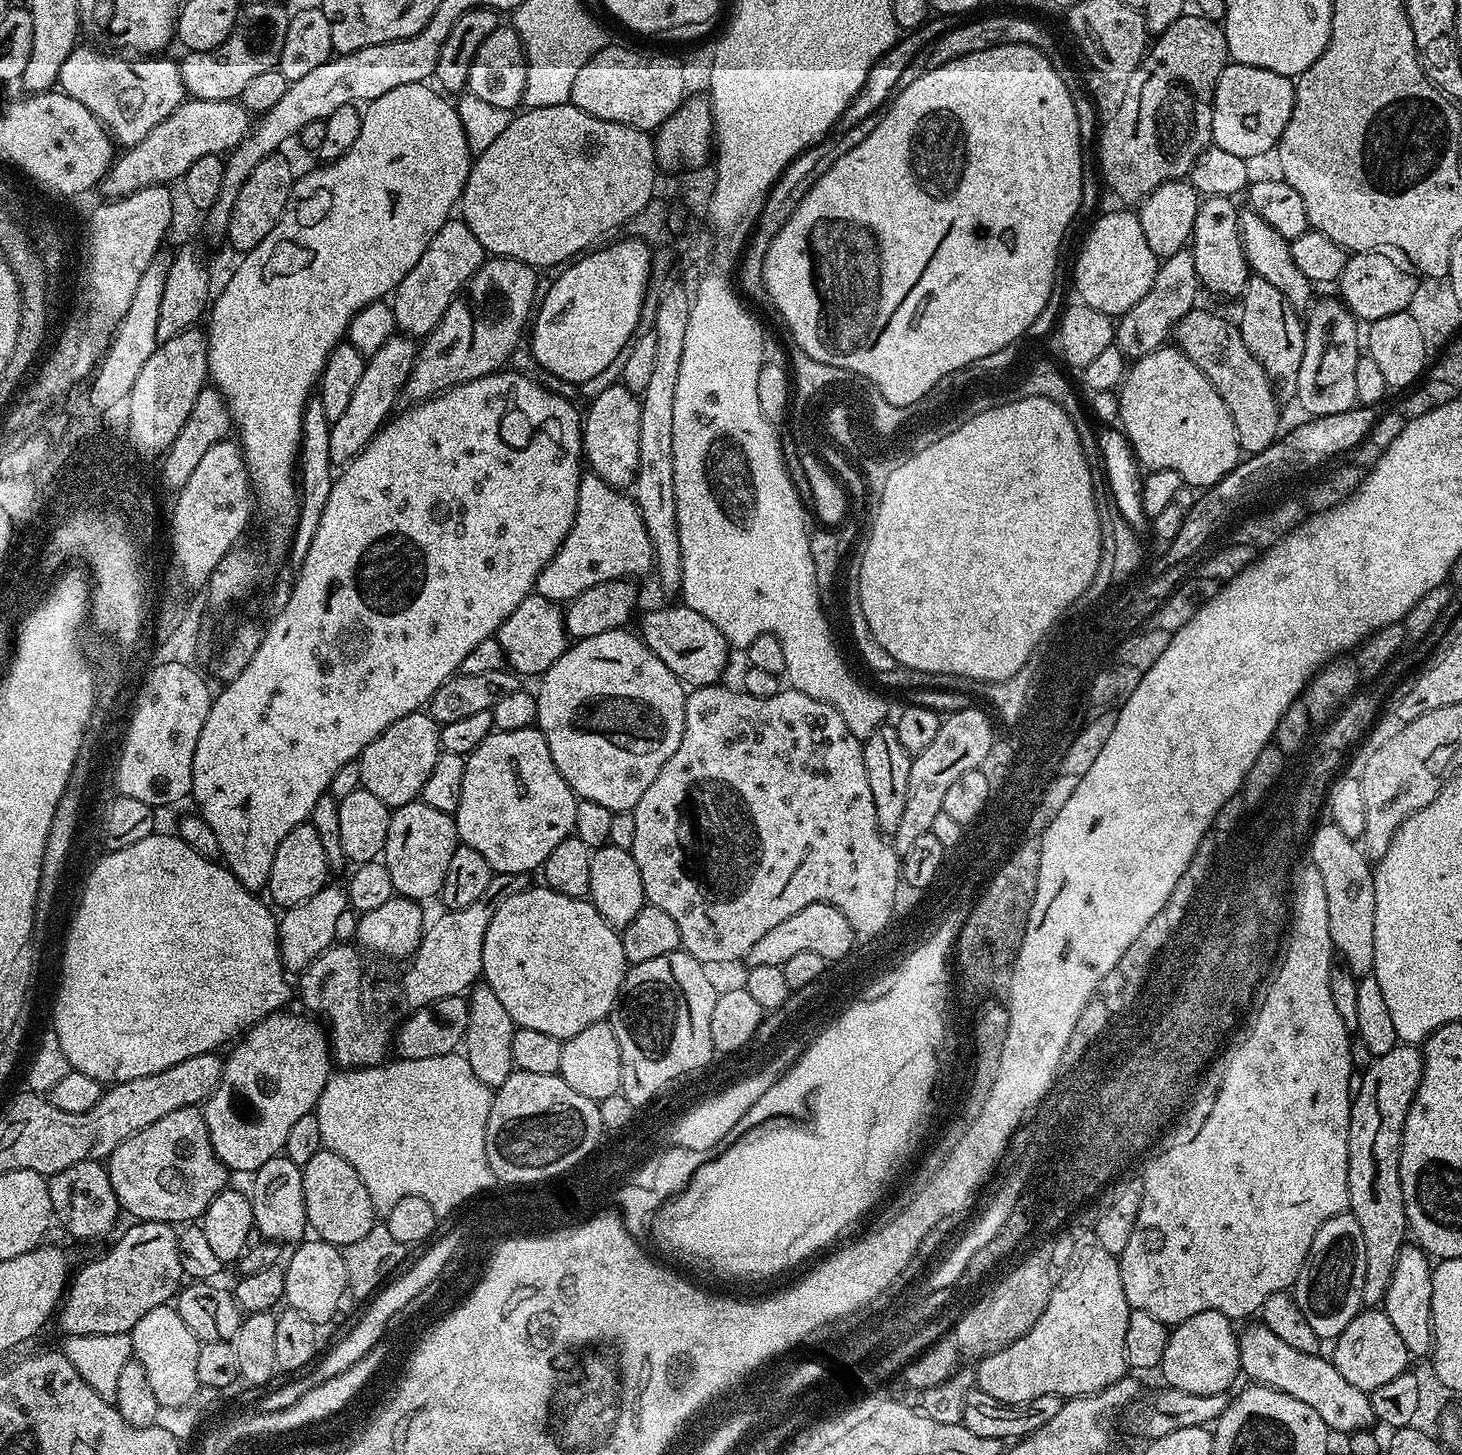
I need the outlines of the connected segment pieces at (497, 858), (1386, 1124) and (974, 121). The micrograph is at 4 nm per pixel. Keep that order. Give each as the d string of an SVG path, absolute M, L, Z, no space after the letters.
M533 726L522 730L489 732L486 739L473 752L467 753L462 774L462 798L458 798L458 810L454 813L456 834L460 844L478 850L492 867L493 873L506 876L532 874L546 862L550 850L566 837L573 835L576 826L576 801L572 787L562 778L554 758L550 758L550 746Z
M1397 1043L1395 1048L1375 1057L1372 1063L1363 1069L1362 1086L1359 1087L1358 1094L1352 1097L1348 1135L1348 1208L1358 1226L1362 1226L1362 1242L1366 1242L1366 1278L1362 1294L1364 1304L1368 1306L1376 1306L1383 1301L1390 1286L1396 1258L1409 1235L1406 1206L1402 1206L1400 1147L1408 1107L1420 1085L1423 1069L1424 1058L1421 1049L1411 1044Z
M999 44L990 50L978 50L978 54L966 54L966 58L954 58L954 62L946 62L918 78L909 80L893 95L886 111L871 125L873 128L857 144L853 143L848 153L842 154L825 170L809 191L801 197L799 203L791 209L788 221L781 226L777 236L770 242L763 267L767 299L780 311L780 316L784 319L789 334L792 335L791 343L801 347L816 362L841 367L842 370L864 376L881 392L887 402L896 407L908 407L912 403L925 399L940 380L948 378L953 372L967 369L968 365L976 360L987 361L997 355L995 352L1010 347L1019 336L1027 337L1031 333L1034 318L1038 318L1038 314L1042 314L1042 310L1053 299L1052 283L1056 280L1056 263L1060 260L1060 243L1063 242L1064 235L1067 234L1068 227L1071 226L1072 219L1075 218L1076 211L1080 208L1080 195L1084 192L1084 168L1080 165L1082 137L1078 130L1078 114L1074 110L1072 101L1074 92L1073 89L1068 89L1067 82L1060 77L1059 70L1048 59L1049 57L1040 49L1029 44Z

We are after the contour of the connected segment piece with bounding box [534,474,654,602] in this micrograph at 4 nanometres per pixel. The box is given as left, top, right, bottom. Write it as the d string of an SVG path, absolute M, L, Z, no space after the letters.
M584 474L580 477L580 489L578 490L578 506L576 507L576 517L574 518L574 526L570 526L570 534L566 534L566 538L562 542L562 546L554 554L554 558L543 568L536 579L535 595L545 596L547 600L555 600L557 602L567 602L575 598L578 594L582 594L582 590L590 590L590 586L598 586L602 582L610 582L611 580L622 580L625 578L637 578L636 576L644 576L653 571L654 559L652 557L652 543L650 542L650 534L646 532L646 526L642 520L640 508L636 504L635 499L627 491L619 488L612 488L606 482L602 482L602 478L591 474Z

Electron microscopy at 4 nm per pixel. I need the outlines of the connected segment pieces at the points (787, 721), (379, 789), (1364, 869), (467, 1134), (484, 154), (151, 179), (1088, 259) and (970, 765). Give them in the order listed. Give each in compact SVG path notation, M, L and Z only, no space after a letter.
M711 684L705 688L693 688L687 693L682 742L678 742L678 750L670 754L666 766L658 770L658 778L646 786L646 794L638 798L636 807L632 809L634 846L630 851L634 862L638 862L638 874L642 874L645 901L658 906L658 910L666 910L666 914L674 918L683 951L689 952L705 966L728 964L731 960L743 961L758 938L774 930L778 922L806 910L806 906L811 904L834 906L852 928L860 928L869 935L888 918L900 858L896 856L893 845L884 841L887 839L878 826L878 814L874 814L874 794L870 794L862 741L850 734L850 726L846 726L842 714L838 714L834 706L818 702L818 698L810 698L810 694L802 694L796 688L781 690L770 698L754 698L749 692L735 692L724 687Z
M427 711L411 712L406 718L398 718L366 750L359 758L360 783L374 798L382 798L389 809L395 810L404 804L413 803L419 797L422 786L426 786L426 778L430 778L430 770L434 770L434 762L438 762L441 725L437 724Z
M1321 823L1311 836L1310 862L1322 874L1322 882L1326 889L1326 911L1330 913L1332 947L1353 976L1370 976L1374 966L1373 865L1364 855L1361 845L1355 839L1342 834L1342 830L1338 830L1334 823Z
M459 1051L450 1054L442 1054L438 1058L414 1058L413 1060L393 1059L391 1062L375 1064L373 1068L346 1068L333 1071L329 1076L322 1094L318 1098L314 1115L318 1118L318 1126L322 1133L322 1145L327 1151L338 1154L338 1158L346 1158L354 1170L358 1170L358 1178L362 1178L362 1186L366 1186L366 1194L370 1194L370 1202L374 1206L377 1217L387 1217L390 1210L394 1210L394 1205L402 1198L417 1196L426 1198L430 1206L434 1206L437 1217L445 1217L445 1209L452 1208L457 1201L463 1200L468 1193L475 1192L489 1182L488 1167L486 1163L486 1122L490 1114L490 1106L494 1095L493 1089L487 1088L474 1075L474 1070L470 1066L467 1055Z
M570 102L524 108L513 115L502 135L473 159L458 212L485 253L517 260L537 270L552 268L555 264L564 266L591 249L597 243L595 240L611 228L627 225L654 199L656 172L653 137L641 128L599 120Z
M185 99L176 107L169 118L164 119L136 143L113 161L107 175L103 177L98 192L105 201L121 200L138 190L161 187L170 181L179 181L198 162L198 158L207 156L223 157L248 137L250 114L236 100L206 102L205 100Z
M1135 211L1108 212L1092 224L1080 253L1076 256L1076 292L1079 299L1102 314L1119 318L1154 286L1158 258L1142 235L1140 217Z
M960 708L941 719L934 742L930 742L926 750L912 756L910 787L906 790L902 822L898 822L898 830L894 834L895 845L900 849L908 849L913 838L922 838L922 834L932 831L934 818L938 818L938 814L944 810L946 793L952 783L966 774L966 770L980 768L986 756L991 753L993 743L992 724L980 708Z

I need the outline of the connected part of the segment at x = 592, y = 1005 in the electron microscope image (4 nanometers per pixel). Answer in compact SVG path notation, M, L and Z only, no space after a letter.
M529 886L518 894L505 896L502 906L498 906L494 918L490 918L490 926L486 926L486 938L482 942L482 980L487 988L494 990L494 994L498 994L498 1002L502 1002L502 1006L506 1006L506 1011L510 1013L510 1018L516 1023L517 1028L539 1030L541 1034L550 1034L563 1042L574 1038L574 1034L582 1034L582 1030L586 1030L586 1026L594 1026L594 1022L609 1019L612 1009L616 1007L616 1001L620 998L626 961L622 954L620 932L607 924L602 918L602 914L598 914L591 899L558 894L547 886L539 887Z

